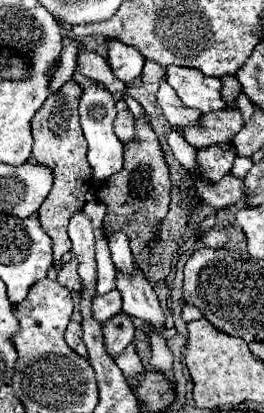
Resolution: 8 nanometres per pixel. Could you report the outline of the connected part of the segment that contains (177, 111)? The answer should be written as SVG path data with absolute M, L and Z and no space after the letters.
M161 82L159 90L157 90L157 102L159 102L165 118L169 120L171 128L173 130L179 130L179 132L185 126L195 124L199 120L199 116L201 116L199 110L185 106L167 82Z

